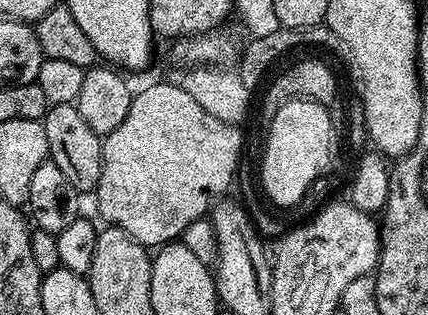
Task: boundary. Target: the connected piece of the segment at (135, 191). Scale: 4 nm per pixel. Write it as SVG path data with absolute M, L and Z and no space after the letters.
M176 82L153 83L142 91L138 90L131 101L131 109L127 109L127 117L123 117L123 125L119 125L119 129L115 129L110 135L104 136L101 145L101 176L95 192L98 213L106 219L104 222L108 226L123 229L123 233L139 241L146 249L156 249L164 244L180 240L185 234L187 225L191 225L196 219L206 218L207 212L214 206L215 201L220 200L224 196L221 194L232 185L233 174L237 171L237 158L241 155L241 135L237 130L234 124L224 123L207 113L207 110L203 109L202 105L199 105L195 98Z

